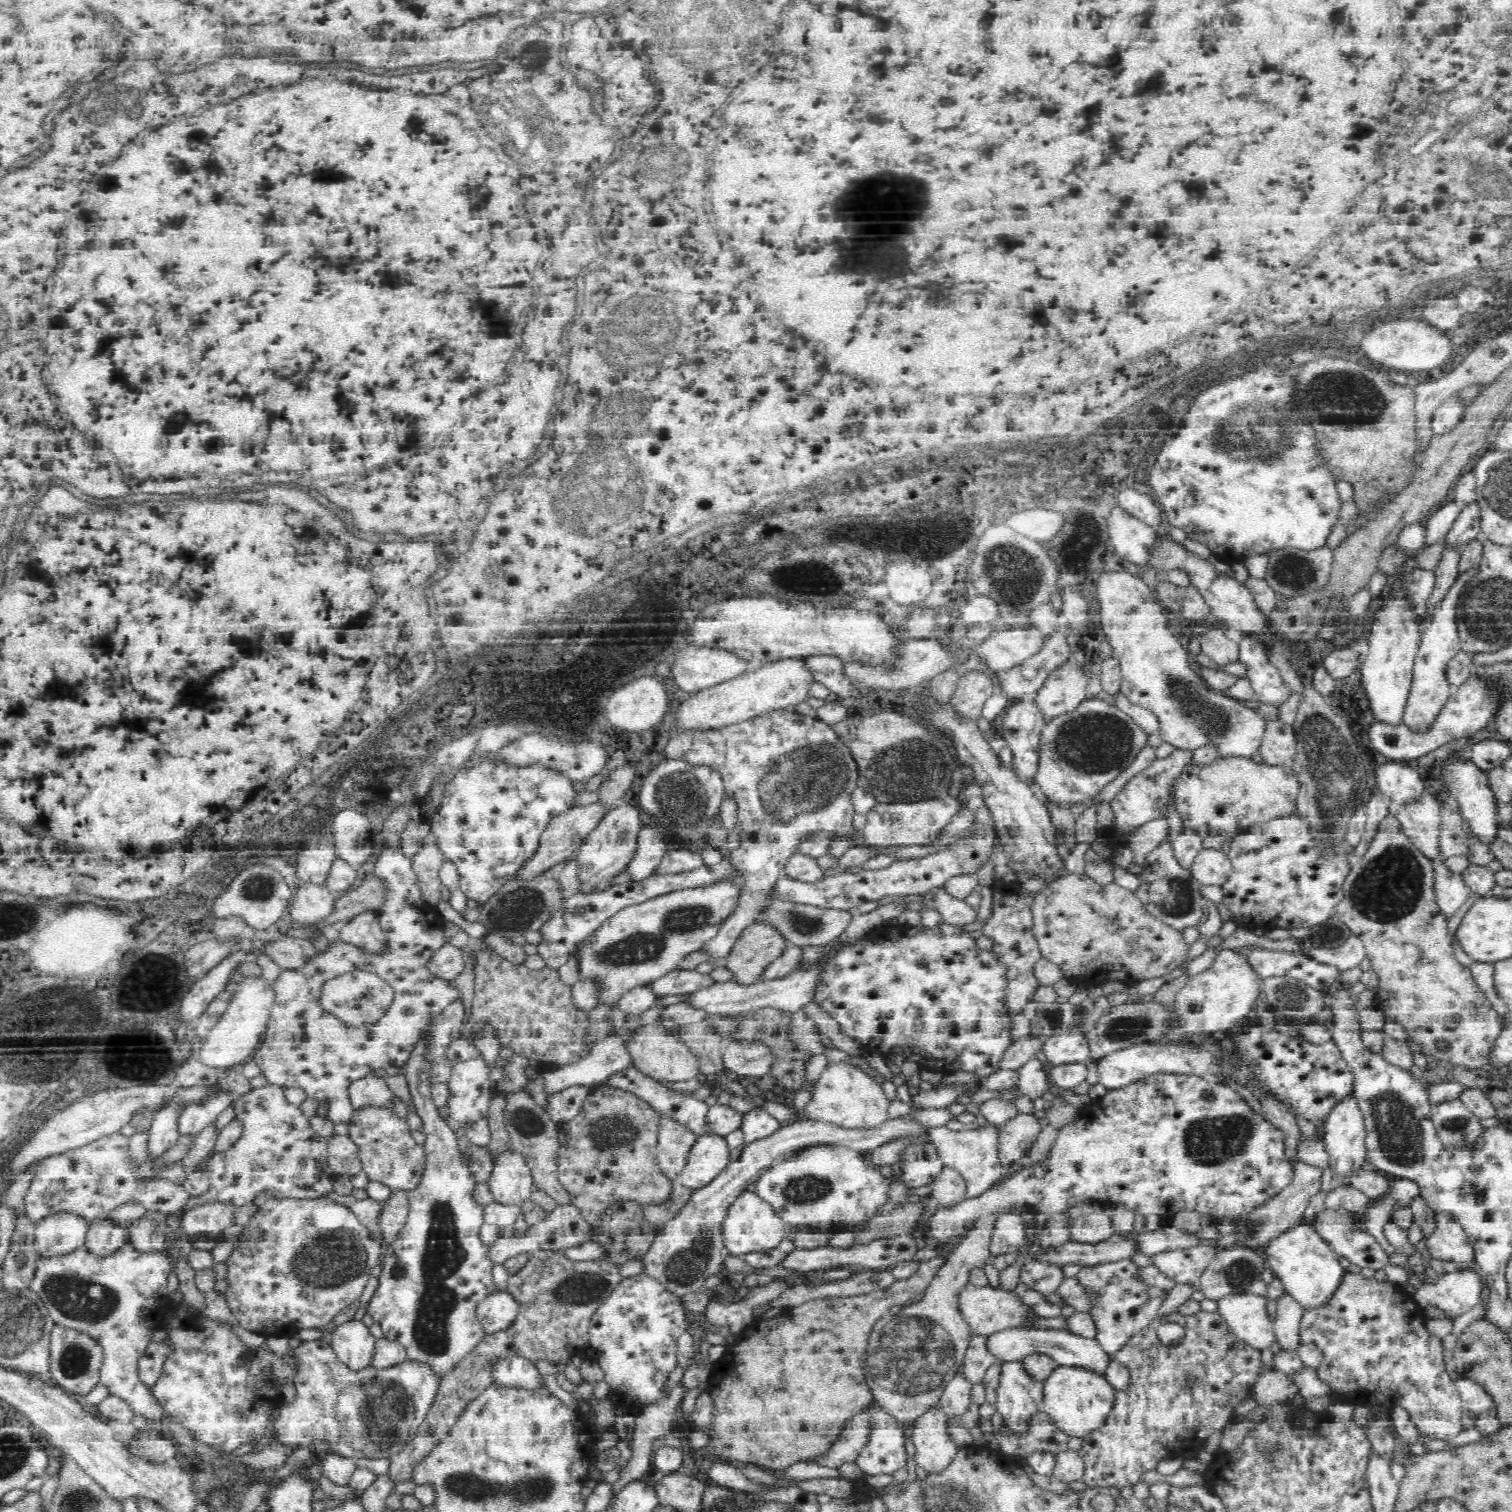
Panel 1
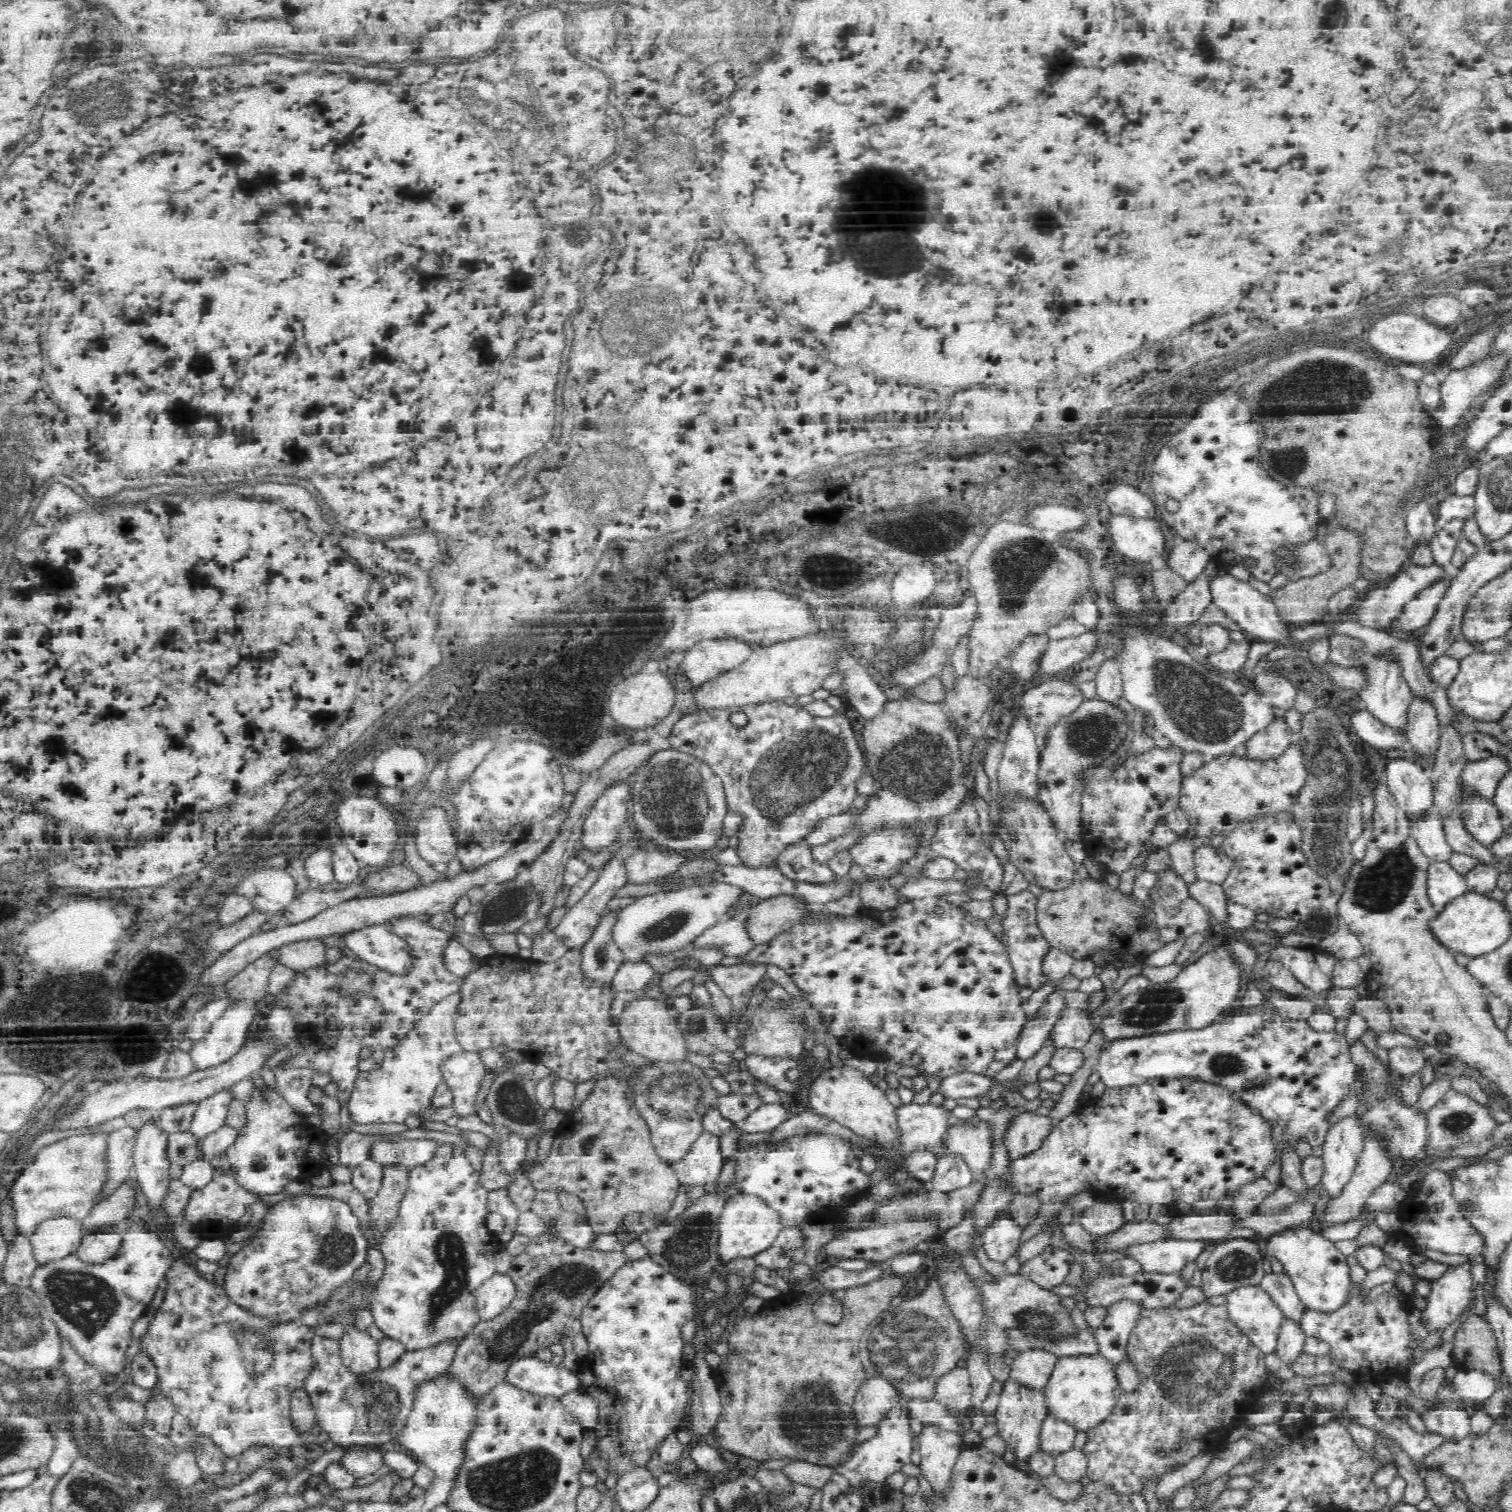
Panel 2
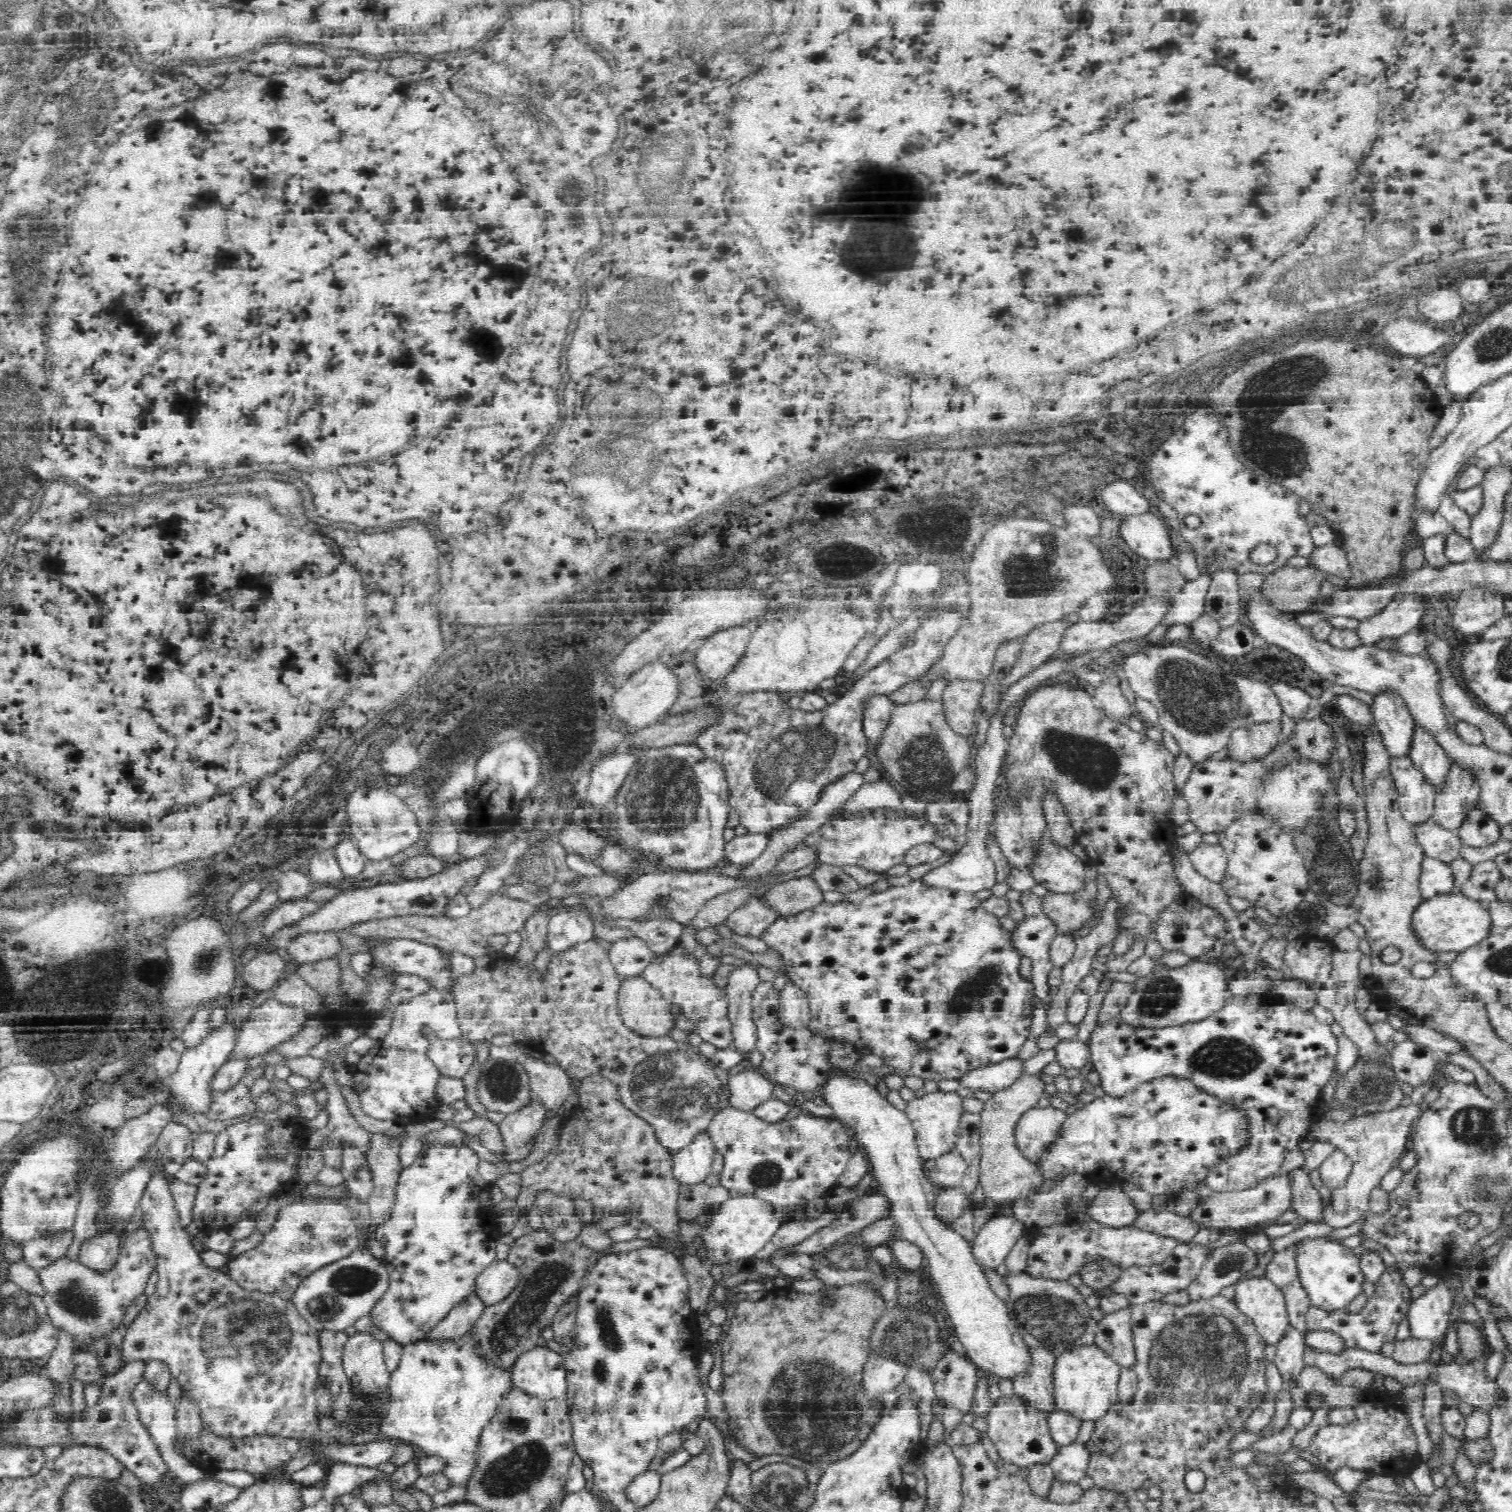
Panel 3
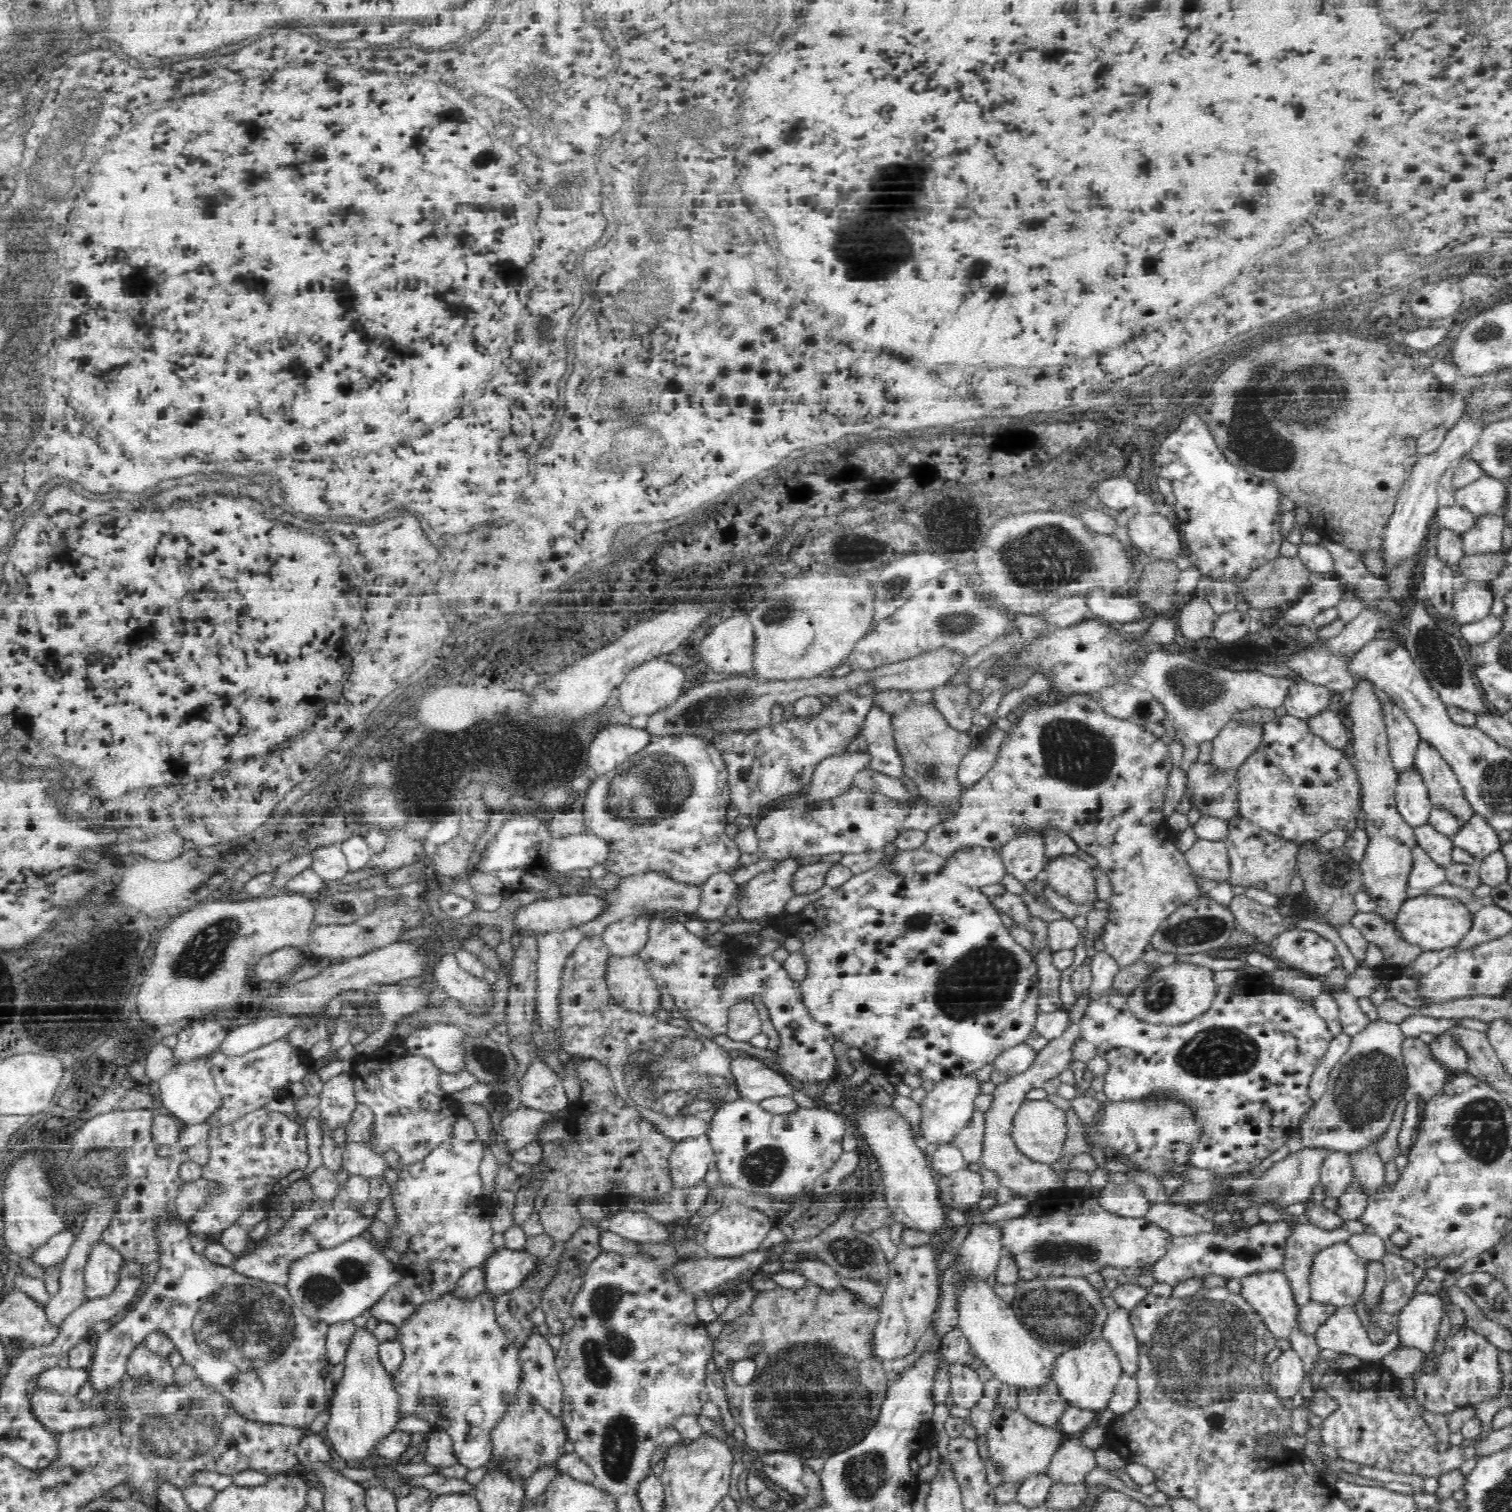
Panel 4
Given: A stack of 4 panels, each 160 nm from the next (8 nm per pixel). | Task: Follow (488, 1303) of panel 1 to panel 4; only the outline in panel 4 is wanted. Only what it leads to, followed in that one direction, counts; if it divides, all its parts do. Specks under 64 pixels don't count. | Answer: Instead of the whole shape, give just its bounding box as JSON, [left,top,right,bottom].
[482,1249,534,1297]

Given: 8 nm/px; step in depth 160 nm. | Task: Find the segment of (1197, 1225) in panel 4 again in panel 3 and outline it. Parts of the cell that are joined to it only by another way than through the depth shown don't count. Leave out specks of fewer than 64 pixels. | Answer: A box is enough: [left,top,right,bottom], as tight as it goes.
[1128,1210,1199,1242]

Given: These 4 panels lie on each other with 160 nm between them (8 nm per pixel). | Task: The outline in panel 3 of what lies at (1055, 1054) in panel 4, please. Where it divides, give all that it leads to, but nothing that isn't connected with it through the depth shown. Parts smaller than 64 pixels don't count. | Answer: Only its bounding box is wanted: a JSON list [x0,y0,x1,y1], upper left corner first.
[979,1074,1045,1208]

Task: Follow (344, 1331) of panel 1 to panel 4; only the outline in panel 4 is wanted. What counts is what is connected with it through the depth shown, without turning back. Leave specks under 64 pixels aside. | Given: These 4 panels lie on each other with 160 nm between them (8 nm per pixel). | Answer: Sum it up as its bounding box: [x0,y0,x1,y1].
[327,1327,398,1460]

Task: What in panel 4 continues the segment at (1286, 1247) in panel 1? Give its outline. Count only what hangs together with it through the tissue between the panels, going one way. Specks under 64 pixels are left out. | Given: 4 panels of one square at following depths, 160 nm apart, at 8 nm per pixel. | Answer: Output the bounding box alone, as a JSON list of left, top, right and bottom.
[1309,1243,1367,1309]

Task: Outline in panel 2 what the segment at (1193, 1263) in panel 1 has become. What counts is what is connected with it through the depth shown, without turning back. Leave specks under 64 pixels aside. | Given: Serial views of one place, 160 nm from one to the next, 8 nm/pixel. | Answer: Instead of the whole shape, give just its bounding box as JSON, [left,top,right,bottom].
[1126,1240,1214,1274]

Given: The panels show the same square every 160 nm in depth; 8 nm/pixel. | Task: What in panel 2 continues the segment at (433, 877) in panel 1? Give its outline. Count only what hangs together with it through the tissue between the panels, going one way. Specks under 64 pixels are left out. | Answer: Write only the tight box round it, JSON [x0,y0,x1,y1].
[415,807,456,868]

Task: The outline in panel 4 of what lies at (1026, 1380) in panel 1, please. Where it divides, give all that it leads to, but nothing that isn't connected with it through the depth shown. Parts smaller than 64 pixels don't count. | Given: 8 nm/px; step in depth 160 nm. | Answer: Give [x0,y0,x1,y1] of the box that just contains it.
[986,1404,1063,1481]

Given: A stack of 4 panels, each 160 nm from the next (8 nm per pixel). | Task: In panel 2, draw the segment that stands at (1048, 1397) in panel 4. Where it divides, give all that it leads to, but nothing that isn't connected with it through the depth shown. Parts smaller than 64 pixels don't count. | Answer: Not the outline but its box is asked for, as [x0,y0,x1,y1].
[1009,1350,1057,1390]

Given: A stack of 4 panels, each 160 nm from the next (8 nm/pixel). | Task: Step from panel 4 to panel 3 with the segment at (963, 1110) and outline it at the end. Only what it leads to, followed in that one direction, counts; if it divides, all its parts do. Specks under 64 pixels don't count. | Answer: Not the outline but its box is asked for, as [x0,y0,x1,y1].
[903,1091,963,1161]

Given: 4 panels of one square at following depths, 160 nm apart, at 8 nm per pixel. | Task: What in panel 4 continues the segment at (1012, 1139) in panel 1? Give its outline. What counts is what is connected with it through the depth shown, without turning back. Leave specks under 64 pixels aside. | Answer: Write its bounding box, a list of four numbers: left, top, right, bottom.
[1012,1101,1067,1165]

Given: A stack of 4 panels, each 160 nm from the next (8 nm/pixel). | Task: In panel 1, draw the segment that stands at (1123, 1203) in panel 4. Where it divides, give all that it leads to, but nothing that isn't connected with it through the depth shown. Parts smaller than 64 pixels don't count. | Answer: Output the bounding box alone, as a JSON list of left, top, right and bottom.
[1072,1208,1115,1244]

